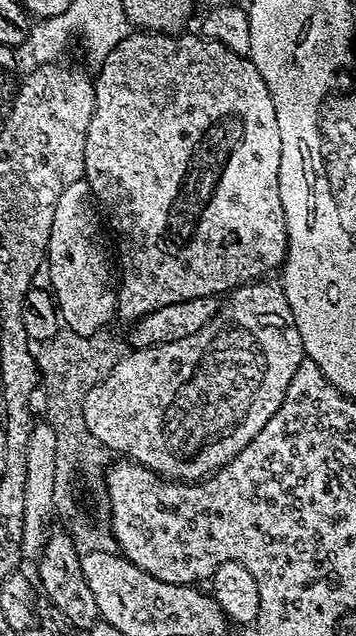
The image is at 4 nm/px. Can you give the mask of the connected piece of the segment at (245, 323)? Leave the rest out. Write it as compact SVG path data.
M254 281L251 283L242 283L239 287L234 287L228 292L226 303L222 302L217 309L217 316L207 325L199 329L199 333L191 333L191 337L183 337L183 341L171 341L167 345L158 347L139 347L122 354L121 360L107 373L107 377L83 401L83 415L87 421L87 429L100 441L101 446L110 453L116 453L126 460L143 465L151 469L157 475L164 479L174 481L184 481L187 483L196 483L206 479L213 472L218 471L223 465L227 465L275 417L275 413L283 405L283 397L287 397L287 389L291 385L291 377L301 367L301 362L307 358L303 349L303 337L299 337L299 325L295 325L295 317L291 313L291 305L285 296L284 286L280 282L265 283L269 281Z

